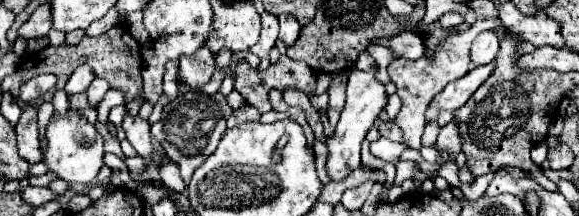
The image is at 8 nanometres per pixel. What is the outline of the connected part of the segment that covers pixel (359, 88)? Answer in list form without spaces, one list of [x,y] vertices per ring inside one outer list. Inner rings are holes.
[[[351,69],[349,73],[349,81],[347,81],[347,103],[345,109],[341,113],[341,119],[335,127],[335,133],[327,139],[327,175],[331,177],[331,181],[343,181],[345,177],[349,177],[349,173],[353,173],[357,167],[361,167],[361,143],[365,139],[365,133],[371,129],[373,119],[379,115],[379,111],[387,105],[387,93],[385,87],[381,83],[375,81],[375,71],[367,73],[367,71],[359,71],[359,69]]]

